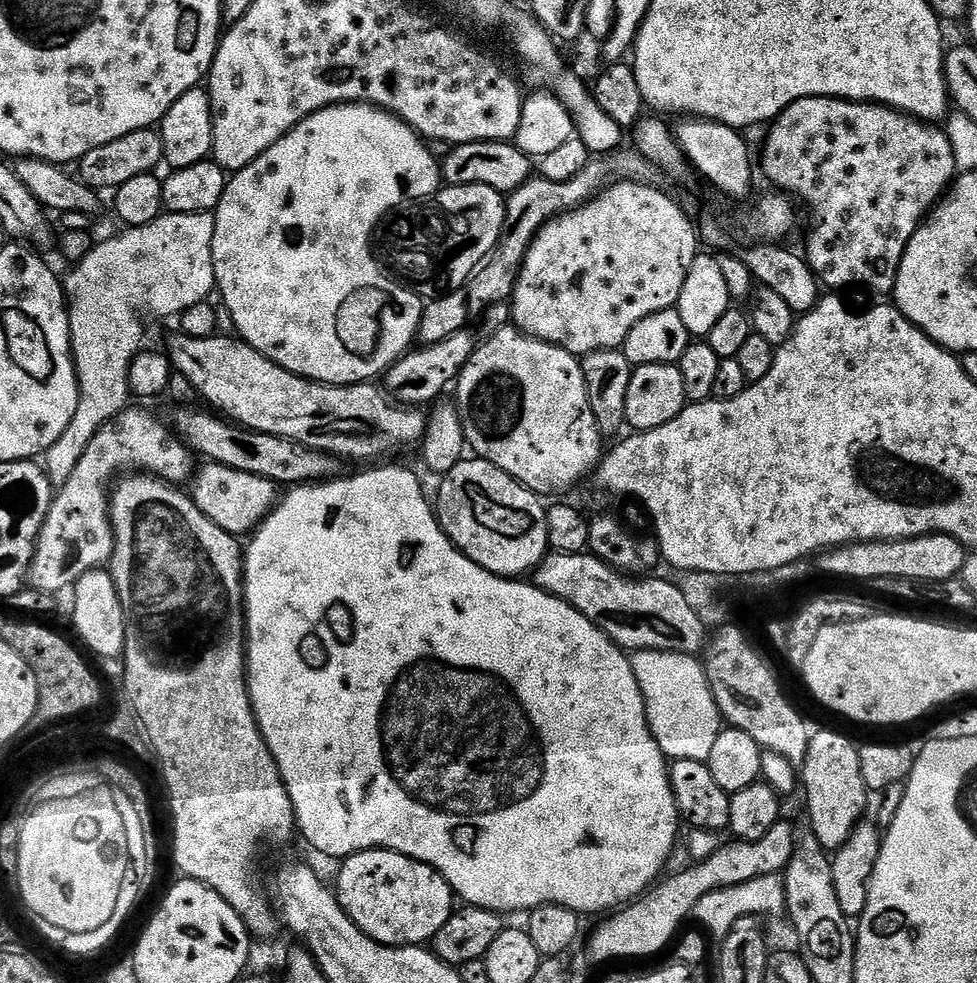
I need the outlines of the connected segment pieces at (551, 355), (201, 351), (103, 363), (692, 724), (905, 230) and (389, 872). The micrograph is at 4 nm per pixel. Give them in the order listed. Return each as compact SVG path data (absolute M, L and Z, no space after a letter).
M505 326L497 328L491 333L492 337L488 341L481 343L473 352L472 357L466 362L466 366L454 384L454 392L456 388L456 397L454 403L460 409L461 417L464 420L464 438L469 449L472 448L477 457L482 460L489 460L494 466L498 466L506 474L510 474L519 484L524 484L527 488L532 489L537 494L545 494L544 492L560 492L563 488L568 488L571 484L576 484L588 471L595 469L602 459L602 451L600 452L600 443L602 437L594 414L590 410L590 402L588 401L588 387L584 381L584 375L580 369L580 360L573 356L571 352L562 350L553 344L547 344L541 340L536 340L532 336L528 336L525 332L521 332L515 326Z
M176 334L168 348L166 347L166 355L173 369L179 375L181 372L200 391L201 398L213 404L211 407L217 413L223 414L241 428L249 428L251 432L281 436L319 452L339 456L348 462L372 460L375 456L384 456L387 452L396 452L399 448L410 447L411 444L419 445L424 439L426 416L419 407L401 406L383 391L380 393L375 388L377 385L372 382L318 384L315 380L307 380L305 376L295 376L239 338L231 340L223 334L206 338Z
M213 213L198 214L161 214L157 220L146 226L128 228L121 236L112 236L109 240L97 243L82 258L80 264L71 269L68 280L63 281L64 295L68 306L68 321L72 331L72 360L76 363L76 377L80 387L78 410L70 418L70 426L50 446L42 456L42 467L48 473L48 480L54 486L65 484L74 474L74 466L82 458L86 446L98 434L107 420L112 420L130 404L128 371L137 352L141 351L140 339L144 336L144 324L140 321L140 312L148 308L152 316L179 317L190 306L205 303L208 295L216 288L216 275L212 261L212 243L216 218Z
M633 652L634 678L642 690L648 725L669 761L707 761L714 738L722 731L720 707L708 684L701 661L687 652Z
M811 96L810 98L802 98L798 102L794 102L776 117L775 120L771 121L770 127L767 129L768 141L764 144L764 176L773 184L771 186L773 189L779 190L781 193L785 193L788 196L795 198L797 201L802 202L806 207L812 211L812 233L808 236L808 254L806 253L806 261L809 267L812 269L812 274L817 281L828 290L840 290L836 288L869 288L872 292L888 292L888 294L895 293L896 291L896 275L900 269L900 263L904 257L904 251L906 246L910 242L910 238L920 229L922 221L931 213L932 209L936 207L938 201L949 191L950 185L953 183L954 177L957 175L957 169L954 158L954 150L951 149L951 142L948 140L947 131L940 130L940 132L935 132L935 127L929 126L925 121L916 119L915 116L911 114L905 114L902 112L897 112L893 109L884 107L883 104L866 104L859 100L839 100L837 96Z
M374 848L371 852L356 852L343 861L336 876L334 891L344 907L344 913L360 927L371 940L389 946L424 946L431 941L454 911L454 893L440 872L428 864L411 860L401 852L390 852L386 848Z

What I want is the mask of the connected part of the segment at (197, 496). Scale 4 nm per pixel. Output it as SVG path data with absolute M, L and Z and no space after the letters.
M208 462L203 466L205 468L201 472L199 469L195 473L196 485L190 488L190 495L196 501L198 510L202 510L202 514L206 514L210 522L222 526L222 530L226 530L231 536L240 538L243 537L243 532L251 533L273 507L278 496L277 485L261 476L246 474L242 470L234 470L221 464Z

